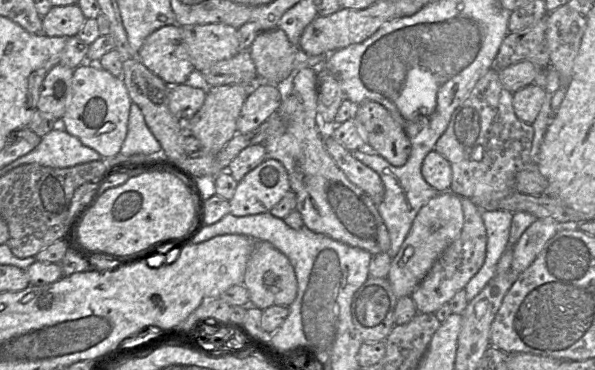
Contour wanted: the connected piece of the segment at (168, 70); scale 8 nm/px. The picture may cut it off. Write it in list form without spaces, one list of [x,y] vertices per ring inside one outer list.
[[[177,24],[154,31],[138,53],[142,63],[169,86],[185,84],[195,70],[182,27]]]

